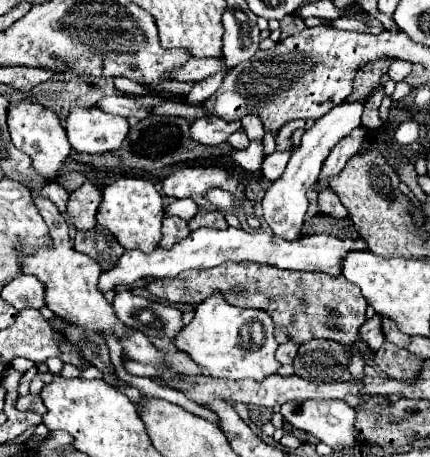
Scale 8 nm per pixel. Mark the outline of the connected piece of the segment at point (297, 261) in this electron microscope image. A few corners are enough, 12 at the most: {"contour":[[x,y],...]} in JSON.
{"contour":[[199,228],[171,250],[127,250],[101,272],[101,292],[185,270],[261,262],[341,274],[367,250],[327,234],[281,240],[241,228]]}

